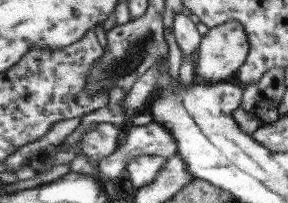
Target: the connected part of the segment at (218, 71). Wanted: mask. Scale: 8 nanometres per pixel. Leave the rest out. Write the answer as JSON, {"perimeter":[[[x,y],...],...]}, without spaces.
{"perimeter":[[[238,20],[209,29],[194,60],[198,77],[212,85],[224,83],[244,66],[250,50],[248,34]]]}

